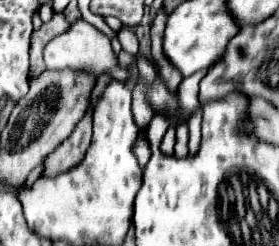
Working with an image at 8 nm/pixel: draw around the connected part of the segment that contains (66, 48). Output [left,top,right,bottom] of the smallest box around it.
[44,18,128,82]

